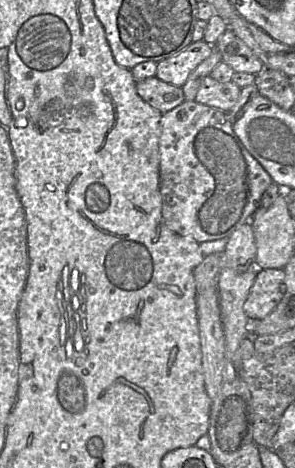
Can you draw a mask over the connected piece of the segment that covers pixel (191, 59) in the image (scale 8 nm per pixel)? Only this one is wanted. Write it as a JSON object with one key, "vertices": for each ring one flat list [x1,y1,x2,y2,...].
{"vertices":[[204,40,192,42,177,55,158,62,156,77,182,88,192,71,208,58,213,50,214,46]]}

